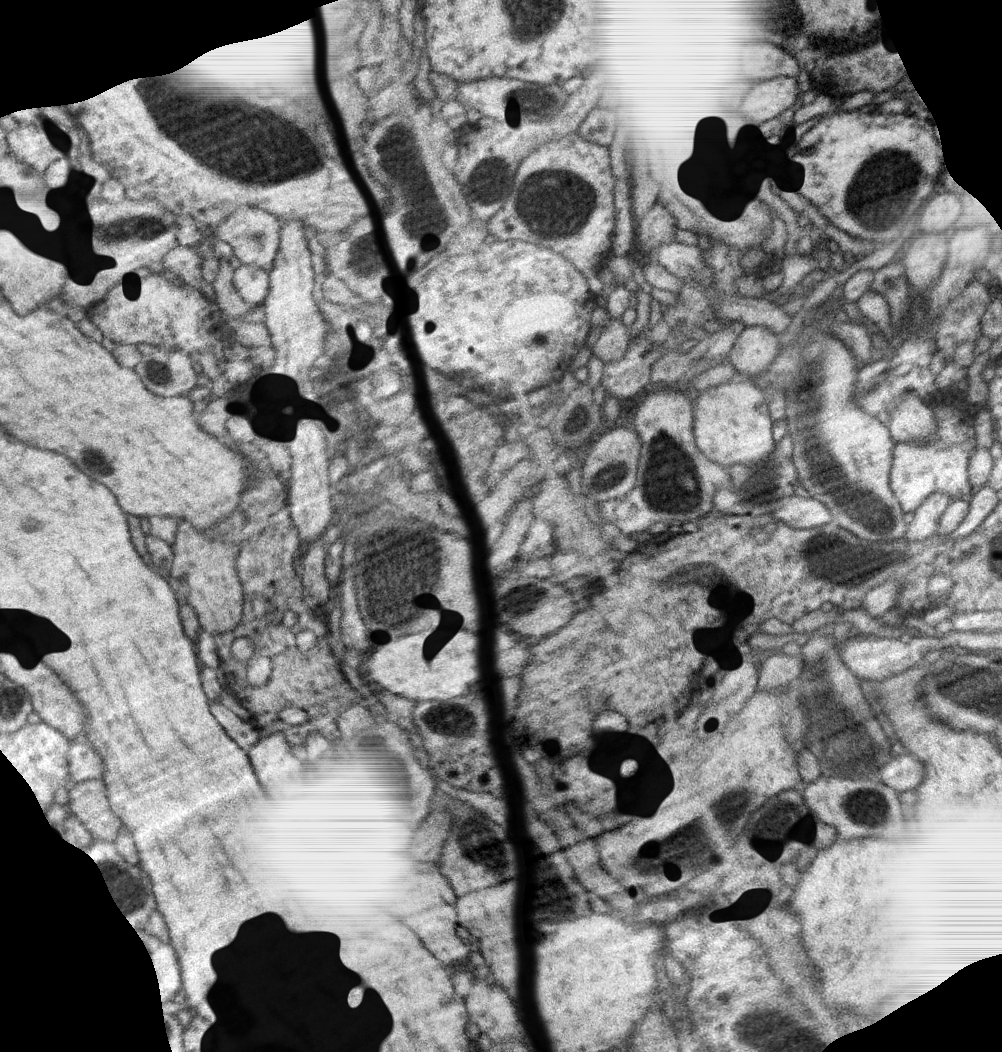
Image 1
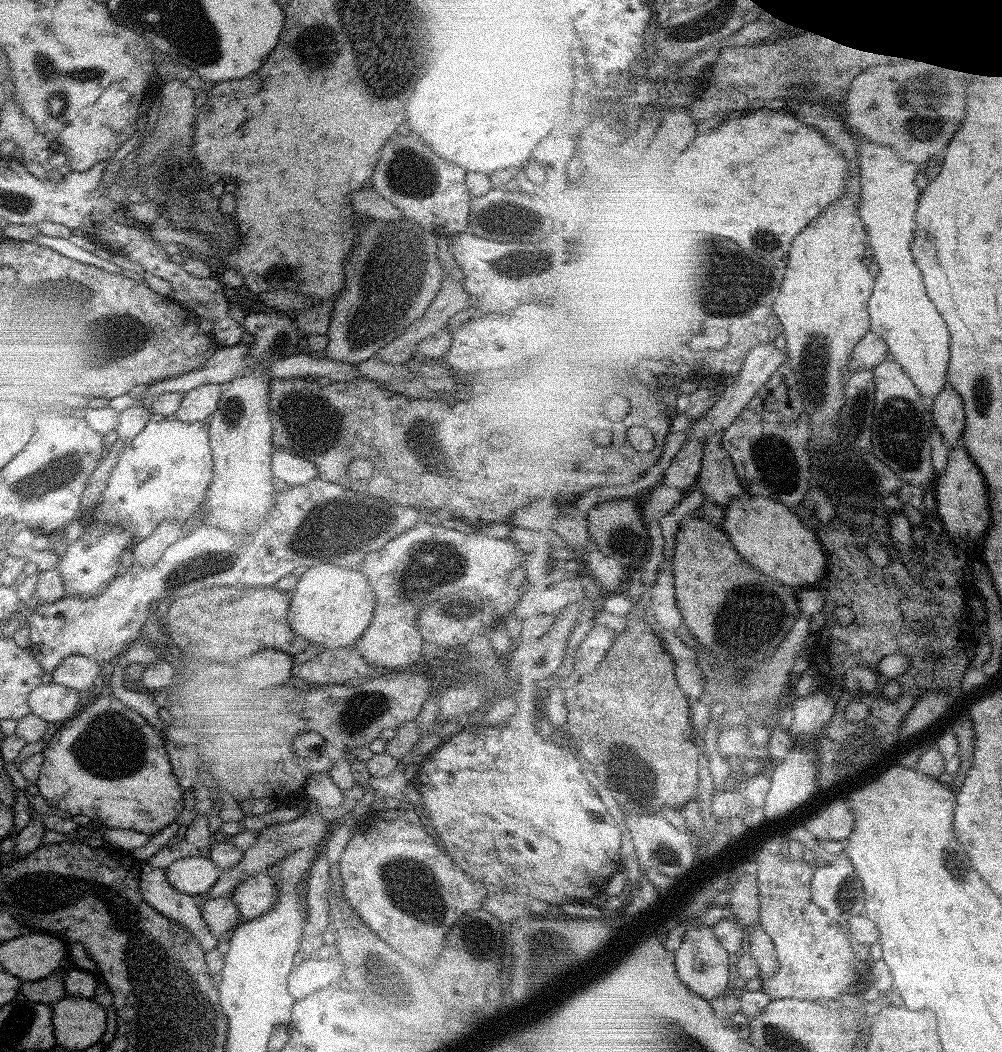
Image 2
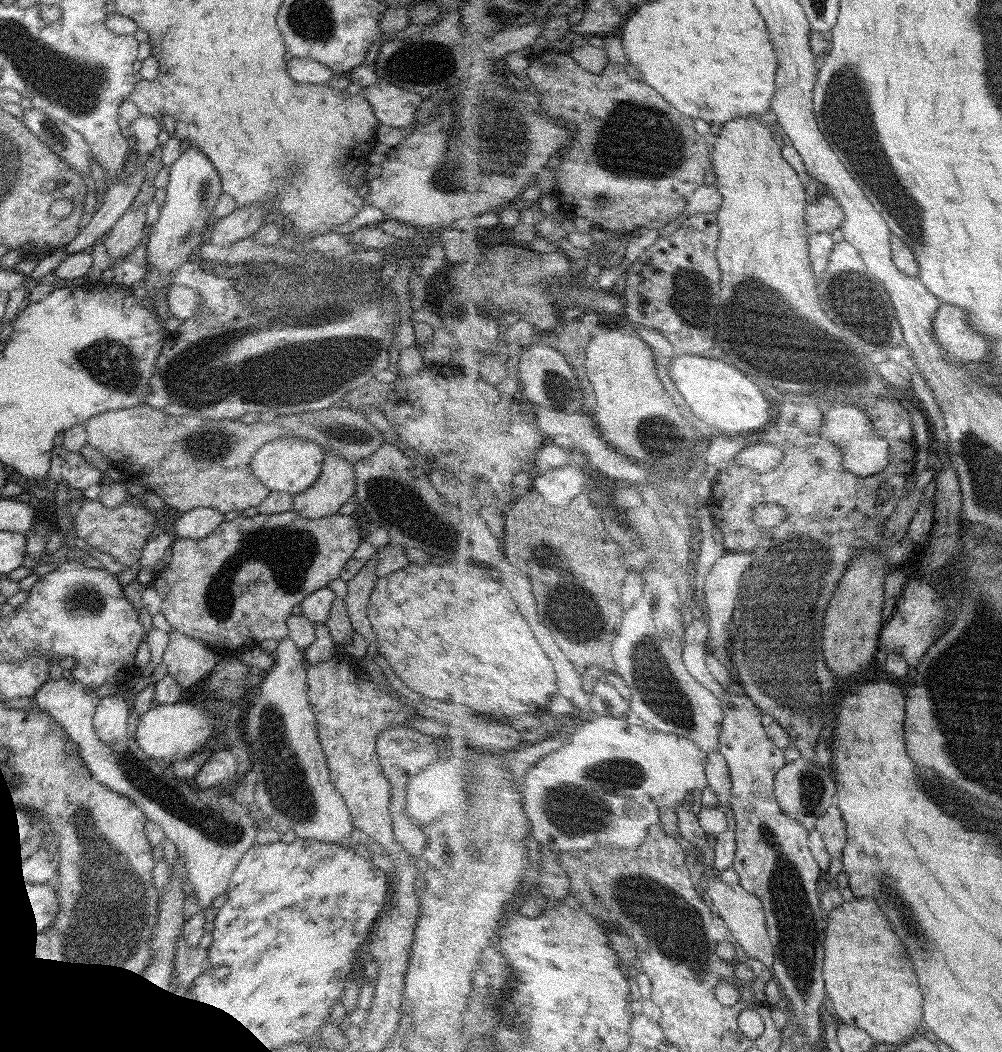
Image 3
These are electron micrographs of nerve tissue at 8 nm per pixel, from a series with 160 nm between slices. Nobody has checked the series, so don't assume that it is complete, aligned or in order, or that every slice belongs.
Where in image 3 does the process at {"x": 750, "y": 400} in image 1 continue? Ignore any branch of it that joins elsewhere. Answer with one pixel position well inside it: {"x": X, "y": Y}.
{"x": 285, "y": 464}

